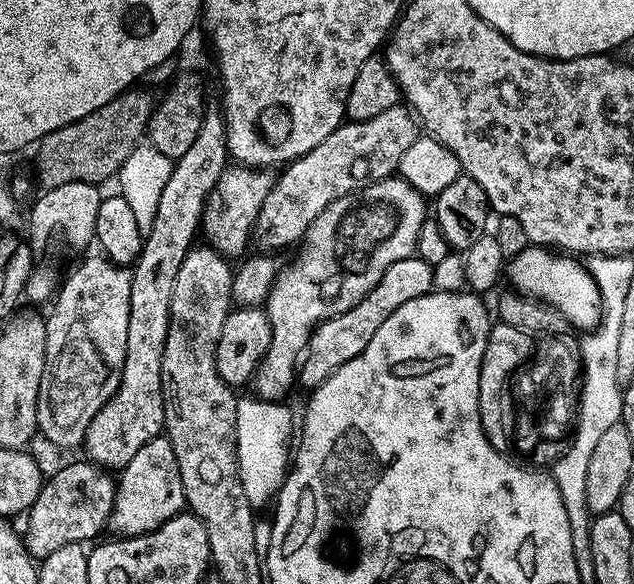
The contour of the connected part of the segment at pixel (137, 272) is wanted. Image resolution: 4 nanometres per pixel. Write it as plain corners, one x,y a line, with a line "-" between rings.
209,106
204,110
201,119
199,135
196,136
194,143
184,152
184,155
179,157
173,166
173,171
163,187
161,192
161,197
159,197
159,203
157,205
156,213
154,213
153,223
150,229
144,234
141,251
139,256
136,258
132,264
130,273
132,275
131,281
131,298
128,303
128,323
127,323
127,345
124,349
124,367
121,369
121,379
120,383
117,385
116,391
109,397
107,403
100,408
100,411
92,417
91,423
85,428
85,440
83,442
83,449
86,449
86,456
94,463
103,467
110,467
109,465
117,465
116,467
124,466
125,463
129,462
131,458
134,457
135,452
139,451
139,448
143,447
143,443
147,443
151,439
158,437
162,434
164,430
165,421
165,400
162,397
162,383
161,383
161,353
163,339
166,338
167,329
167,319
169,318
169,307
170,307
170,295
171,287
174,286
175,275
178,273
178,269
181,266
181,260
184,259
186,254
192,248
192,239
196,235
202,222
202,211
204,209
204,204
206,202
206,197
213,190
221,176
221,172
226,168
228,158
228,149
226,149
226,133
225,133
225,119
222,110
217,106
209,108

